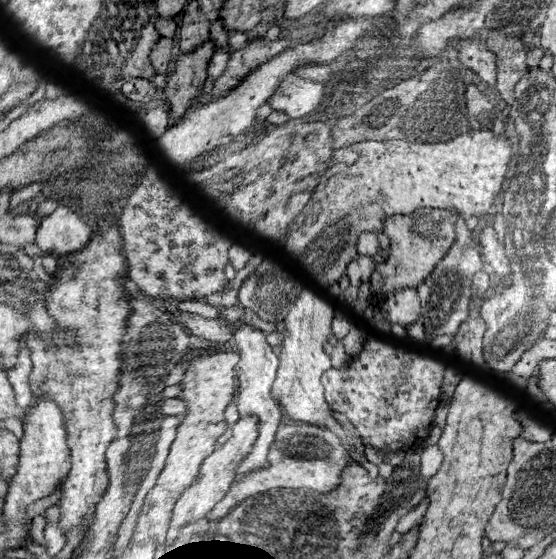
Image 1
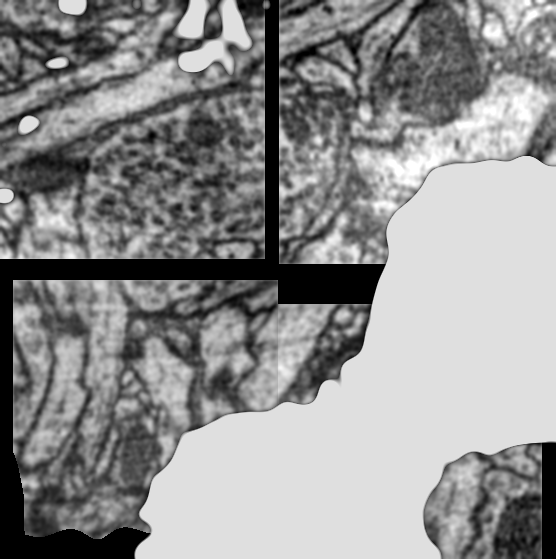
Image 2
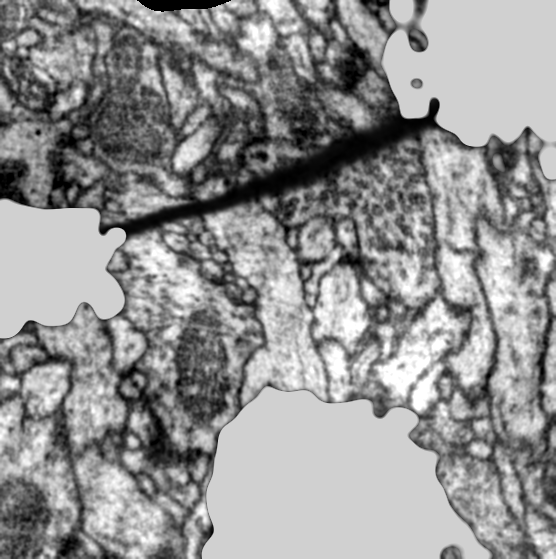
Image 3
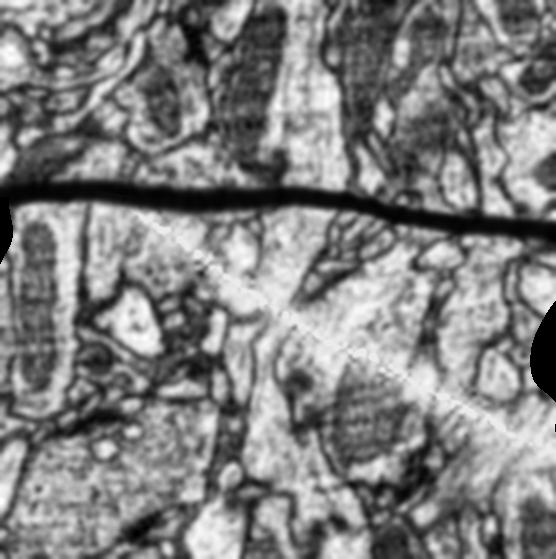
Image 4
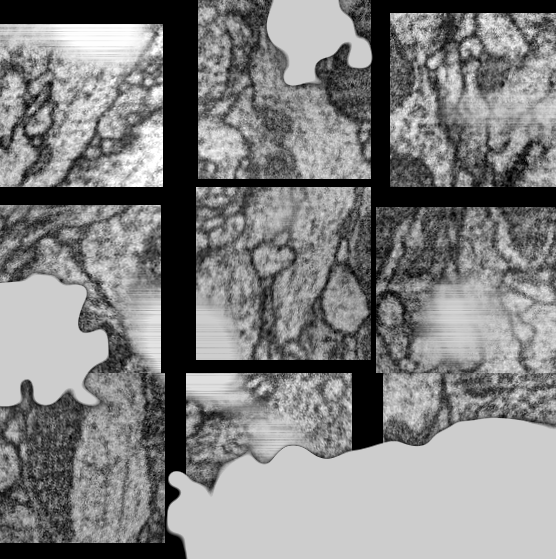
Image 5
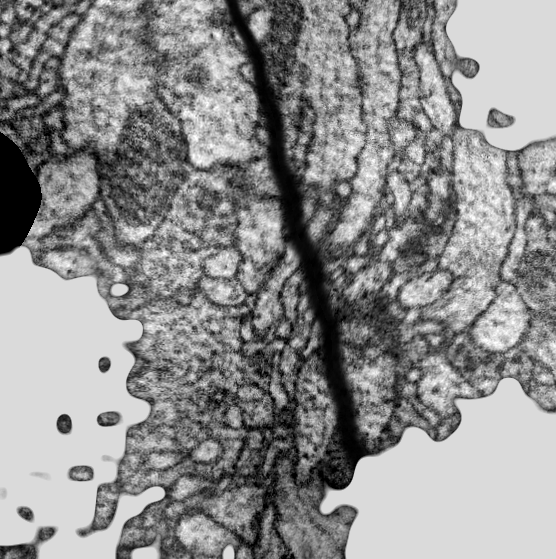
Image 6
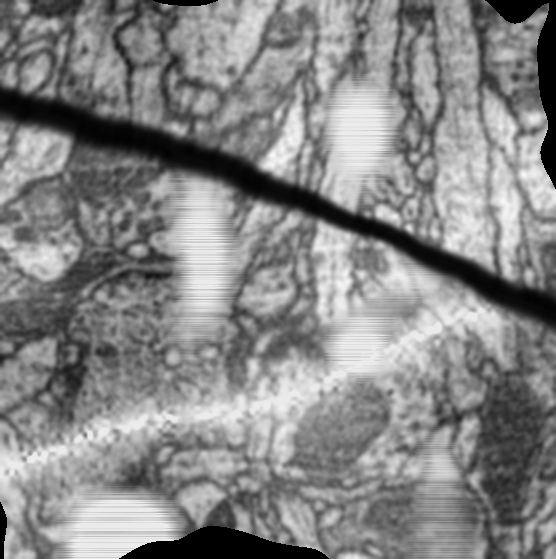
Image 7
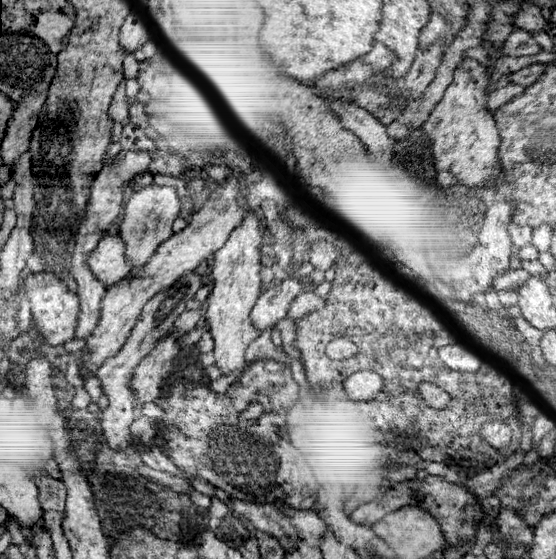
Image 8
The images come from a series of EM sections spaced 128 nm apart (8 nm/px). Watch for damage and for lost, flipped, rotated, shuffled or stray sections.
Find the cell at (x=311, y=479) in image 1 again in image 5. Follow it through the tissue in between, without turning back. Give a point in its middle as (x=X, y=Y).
(x=221, y=145)

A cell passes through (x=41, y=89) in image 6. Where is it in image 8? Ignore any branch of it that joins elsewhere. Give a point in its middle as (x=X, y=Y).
(x=526, y=77)

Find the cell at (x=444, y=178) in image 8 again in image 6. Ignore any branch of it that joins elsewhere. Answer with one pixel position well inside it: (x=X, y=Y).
(x=67, y=186)

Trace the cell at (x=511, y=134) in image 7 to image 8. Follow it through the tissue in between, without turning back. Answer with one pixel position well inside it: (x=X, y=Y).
(x=20, y=124)

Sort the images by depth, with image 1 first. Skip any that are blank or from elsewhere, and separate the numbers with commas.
1, 2, 3, 4, 5, 6, 7, 8

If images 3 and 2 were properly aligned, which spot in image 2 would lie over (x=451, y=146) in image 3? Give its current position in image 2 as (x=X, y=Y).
(x=60, y=152)

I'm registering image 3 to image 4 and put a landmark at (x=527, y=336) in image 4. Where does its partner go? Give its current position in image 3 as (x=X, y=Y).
(x=21, y=338)

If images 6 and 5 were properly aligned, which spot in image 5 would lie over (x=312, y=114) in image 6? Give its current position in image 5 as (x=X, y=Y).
(x=105, y=461)

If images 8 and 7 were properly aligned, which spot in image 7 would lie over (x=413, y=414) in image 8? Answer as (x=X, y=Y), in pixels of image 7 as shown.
(x=156, y=403)

